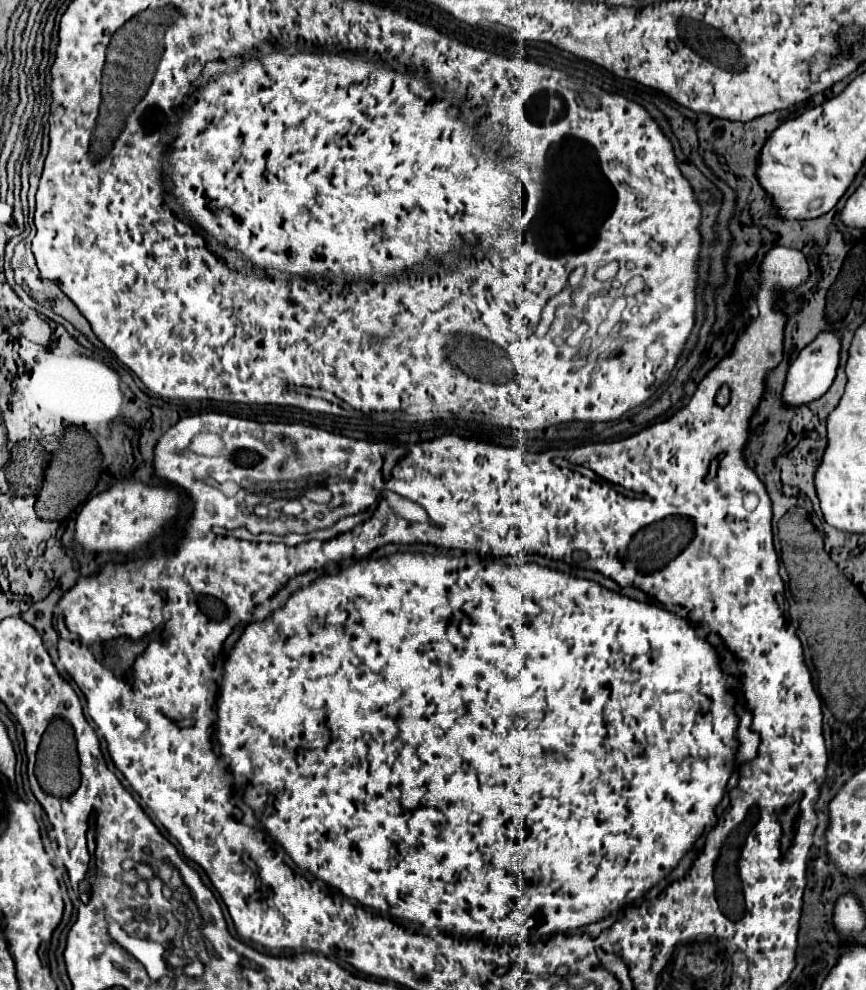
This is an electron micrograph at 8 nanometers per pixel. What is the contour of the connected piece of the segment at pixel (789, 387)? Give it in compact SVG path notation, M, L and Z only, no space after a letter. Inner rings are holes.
M840 332L818 334L818 338L812 344L808 344L800 352L800 356L790 364L788 374L786 374L786 382L784 382L784 390L782 390L782 404L786 408L796 408L796 406L804 406L804 404L814 402L820 396L824 396L826 390L834 382L838 358L840 358Z

